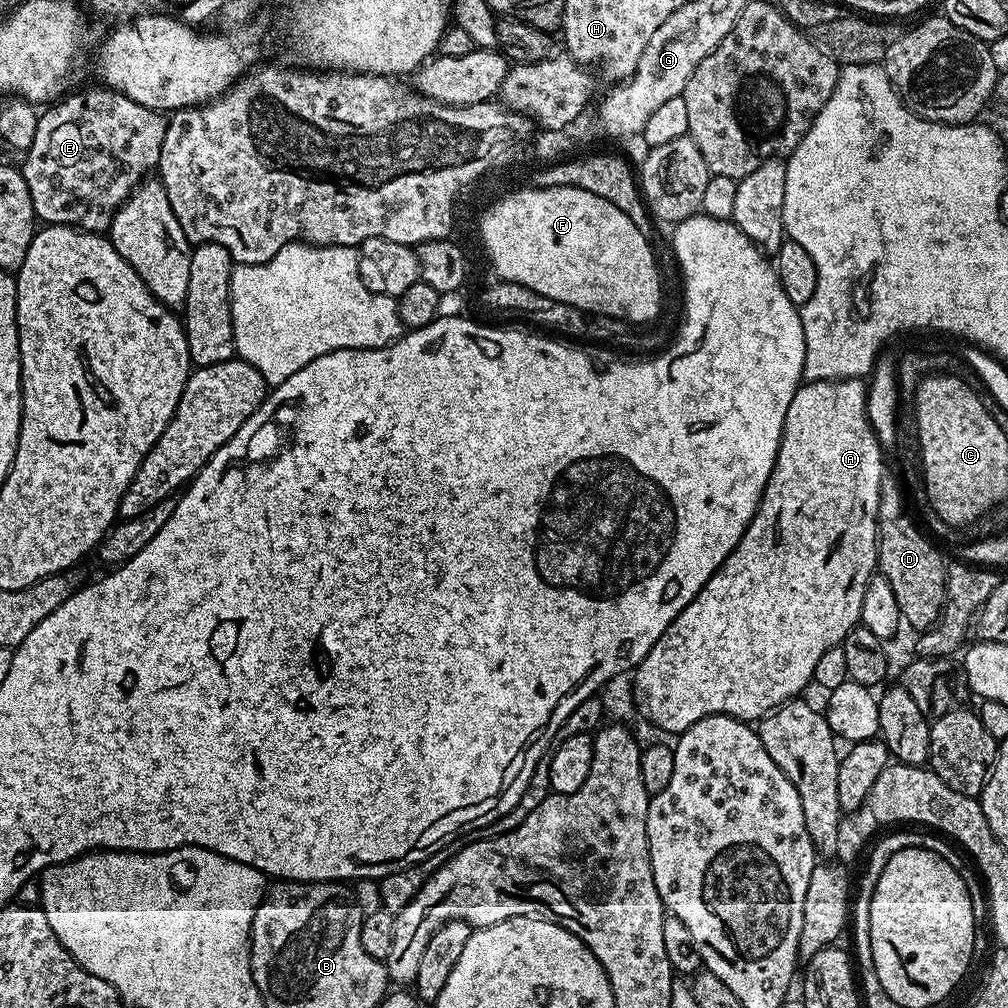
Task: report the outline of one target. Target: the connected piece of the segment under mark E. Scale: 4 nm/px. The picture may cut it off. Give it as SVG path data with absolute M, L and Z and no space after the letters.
M107 86L99 87L92 88L89 92L80 92L77 96L72 96L73 94L65 95L59 103L49 107L47 109L49 112L40 116L38 130L34 130L34 142L26 150L25 156L28 157L25 158L24 164L22 163L22 171L26 178L26 186L30 190L30 196L34 202L37 221L43 222L45 225L64 224L68 228L78 228L81 232L107 233L112 227L112 220L116 217L116 211L132 198L132 193L145 180L149 179L157 171L160 155L162 154L162 144L168 130L168 120L161 113L155 112L153 108L142 106L120 92L114 92Z

